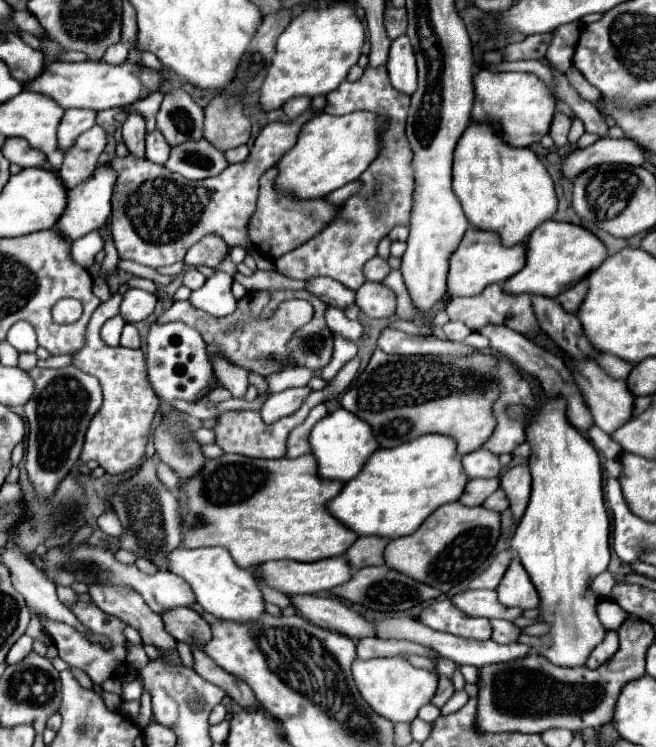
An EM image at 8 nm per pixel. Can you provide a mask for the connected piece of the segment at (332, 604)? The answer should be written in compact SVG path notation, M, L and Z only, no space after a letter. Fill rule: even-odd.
M289 595L291 605L317 627L337 631L351 639L373 637L373 627L365 623L365 617L345 607L337 597L315 597L315 595Z

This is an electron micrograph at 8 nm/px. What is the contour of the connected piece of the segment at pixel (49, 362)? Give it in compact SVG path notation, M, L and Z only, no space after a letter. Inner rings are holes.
M71 355L51 356L46 360L39 360L37 366L40 368L62 368L71 364Z

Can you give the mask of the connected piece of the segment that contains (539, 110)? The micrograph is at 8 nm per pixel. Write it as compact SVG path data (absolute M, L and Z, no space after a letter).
M483 69L475 73L473 87L475 107L471 111L471 119L491 123L509 145L531 147L549 133L553 115L557 111L555 97L535 73L491 73Z

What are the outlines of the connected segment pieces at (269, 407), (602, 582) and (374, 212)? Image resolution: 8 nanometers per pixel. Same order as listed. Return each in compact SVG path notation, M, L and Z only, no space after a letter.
M299 387L299 389L285 389L281 393L269 395L267 401L261 407L263 423L271 425L271 423L275 423L281 417L293 415L301 407L301 403L305 401L305 395L309 395L309 393L311 393L311 389Z
M605 571L605 573L601 573L599 575L599 579L597 581L593 581L593 593L597 595L597 597L601 597L601 599L611 599L611 591L613 591L613 587L617 585L617 581L613 579L613 575L609 573L609 571Z
M367 69L363 77L355 83L345 81L337 91L327 95L325 113L329 115L347 115L355 111L369 111L377 115L385 115L385 129L381 131L383 147L375 161L363 173L361 189L353 193L333 219L321 233L303 243L301 247L285 253L275 261L277 271L291 279L311 279L311 277L331 277L343 283L349 289L359 289L365 283L363 265L377 255L377 243L395 227L409 225L411 207L413 207L413 151L407 143L405 135L405 119L409 111L409 95L393 89L385 69Z

